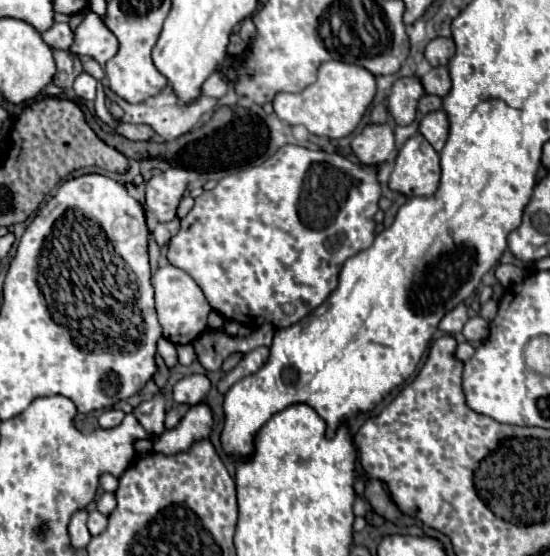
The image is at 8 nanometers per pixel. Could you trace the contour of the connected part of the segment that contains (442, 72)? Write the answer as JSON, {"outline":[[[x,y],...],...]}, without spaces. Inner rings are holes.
{"outline":[[[443,65],[431,67],[431,71],[421,77],[421,83],[423,83],[425,93],[433,93],[433,95],[439,95],[439,97],[445,97],[449,93],[449,89],[451,89],[449,71]]]}

